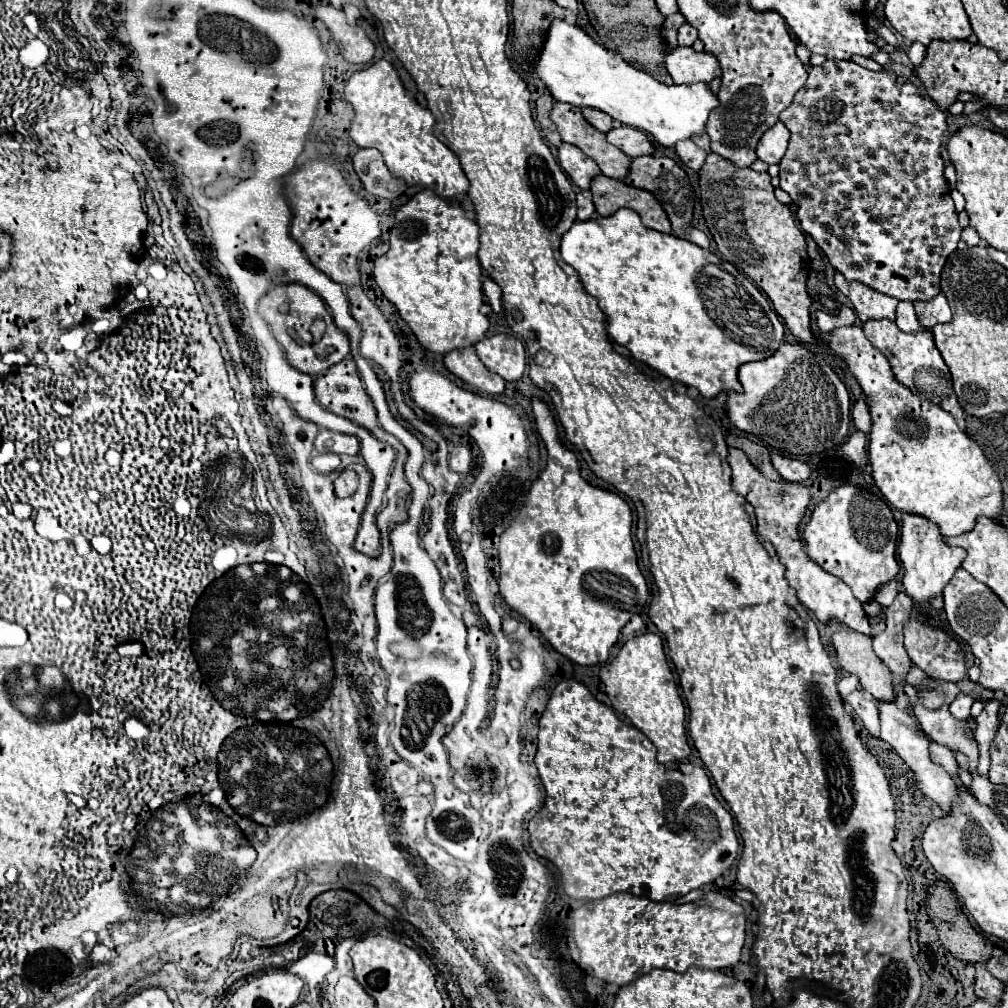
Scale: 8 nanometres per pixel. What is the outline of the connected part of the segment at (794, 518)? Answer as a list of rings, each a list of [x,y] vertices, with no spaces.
[[[734,447],[728,449],[728,463],[732,467],[732,489],[744,495],[746,501],[756,509],[756,519],[758,519],[756,529],[764,539],[768,539],[774,545],[780,561],[786,565],[786,579],[790,587],[796,589],[800,603],[810,611],[814,611],[818,621],[824,625],[828,625],[830,621],[838,621],[856,633],[870,635],[870,623],[862,609],[862,603],[856,601],[856,597],[852,597],[848,585],[844,585],[840,579],[832,577],[830,573],[824,573],[824,569],[818,569],[818,565],[814,561],[808,561],[808,555],[804,553],[804,543],[798,535],[798,523],[806,513],[806,509],[810,507],[808,487],[800,483],[788,483],[788,481],[780,481],[780,483],[768,481],[758,469],[754,469],[746,453]]]

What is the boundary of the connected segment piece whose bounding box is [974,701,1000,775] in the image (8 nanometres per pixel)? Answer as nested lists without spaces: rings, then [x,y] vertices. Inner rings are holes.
[[[988,701],[984,705],[984,711],[976,717],[976,741],[978,741],[978,749],[980,749],[980,763],[978,769],[982,775],[988,775],[988,767],[990,767],[990,743],[996,737],[996,731],[1000,727],[1000,719],[998,719],[998,709],[1000,703],[998,701]]]

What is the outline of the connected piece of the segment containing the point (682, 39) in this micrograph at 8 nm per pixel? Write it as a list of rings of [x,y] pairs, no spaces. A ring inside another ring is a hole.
[[[684,23],[684,25],[678,29],[678,45],[680,45],[680,47],[690,47],[696,39],[698,39],[698,35],[696,35],[696,31],[694,31],[688,23]]]

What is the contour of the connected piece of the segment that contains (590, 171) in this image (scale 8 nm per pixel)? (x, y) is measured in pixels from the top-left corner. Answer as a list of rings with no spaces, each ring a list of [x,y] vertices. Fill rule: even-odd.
[[[568,143],[560,145],[558,161],[560,161],[560,167],[564,169],[564,173],[570,177],[570,181],[576,187],[580,187],[582,191],[588,191],[592,179],[596,175],[600,175],[598,165],[590,157],[586,157],[580,149],[576,149]]]

